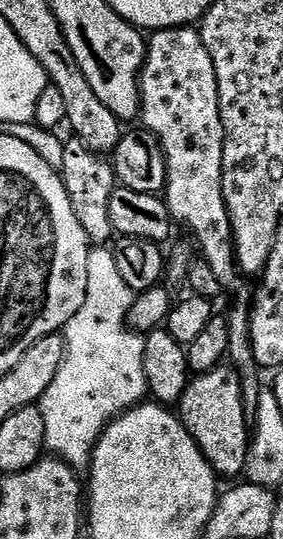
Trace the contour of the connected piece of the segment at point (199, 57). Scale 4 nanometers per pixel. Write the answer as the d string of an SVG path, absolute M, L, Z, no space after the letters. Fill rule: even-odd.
M196 26L172 27L162 31L152 32L148 36L145 49L145 63L141 67L140 85L141 113L139 116L144 130L151 132L161 142L167 165L167 181L163 198L169 218L174 224L186 227L197 242L200 258L211 267L219 279L222 292L229 293L229 353L228 362L241 378L243 401L246 416L256 413L259 405L259 393L263 390L261 383L262 368L258 367L253 352L251 329L249 328L249 313L251 310L251 291L245 288L246 280L239 274L237 266L237 251L233 247L233 226L227 213L227 205L223 197L223 121L219 105L219 85L215 81L215 65L211 65L211 53L201 40L201 32Z

